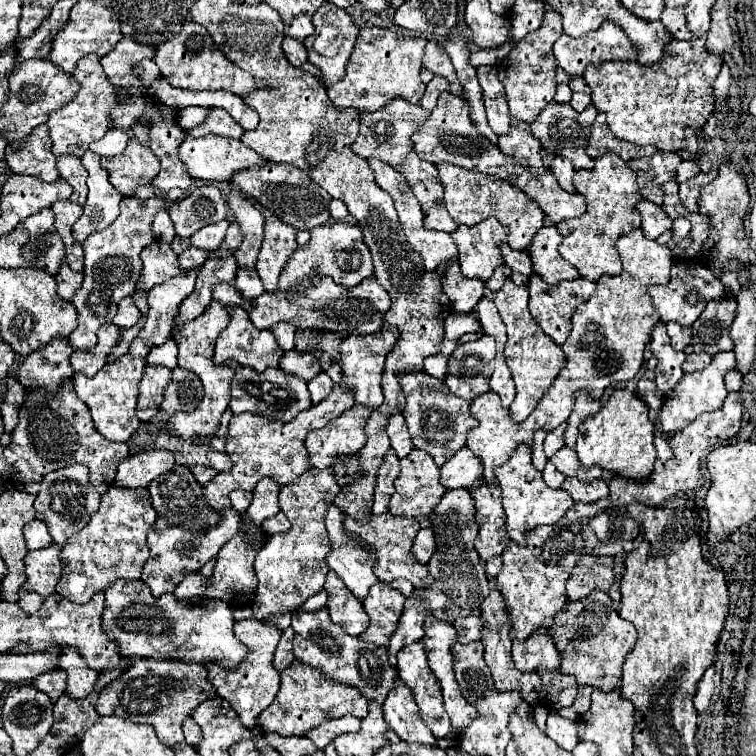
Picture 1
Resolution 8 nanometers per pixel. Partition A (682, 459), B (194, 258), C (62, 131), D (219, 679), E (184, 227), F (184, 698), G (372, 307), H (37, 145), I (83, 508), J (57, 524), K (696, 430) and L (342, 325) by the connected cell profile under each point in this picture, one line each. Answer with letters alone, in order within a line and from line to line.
A K
B
C
D
E
F
G L
H
I J

